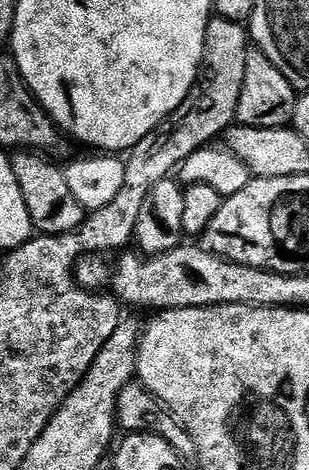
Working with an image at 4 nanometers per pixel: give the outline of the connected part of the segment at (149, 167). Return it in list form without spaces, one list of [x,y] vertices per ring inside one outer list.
[[[221,17],[211,18],[206,30],[206,44],[204,45],[204,57],[202,58],[202,70],[198,73],[198,79],[194,83],[194,88],[188,93],[188,97],[183,103],[168,116],[168,118],[154,130],[148,133],[137,145],[130,148],[125,156],[124,162],[124,183],[120,185],[116,197],[104,205],[104,209],[96,209],[89,212],[88,219],[92,224],[98,223],[98,243],[88,247],[89,254],[109,256],[109,251],[122,253],[127,250],[126,246],[131,246],[136,220],[140,218],[140,209],[144,206],[144,200],[148,198],[148,192],[160,181],[171,178],[178,168],[192,153],[196,153],[207,145],[213,144],[217,137],[225,136],[227,129],[238,118],[238,106],[240,105],[240,89],[244,87],[244,61],[248,50],[248,31],[243,24],[234,23],[231,19]]]

